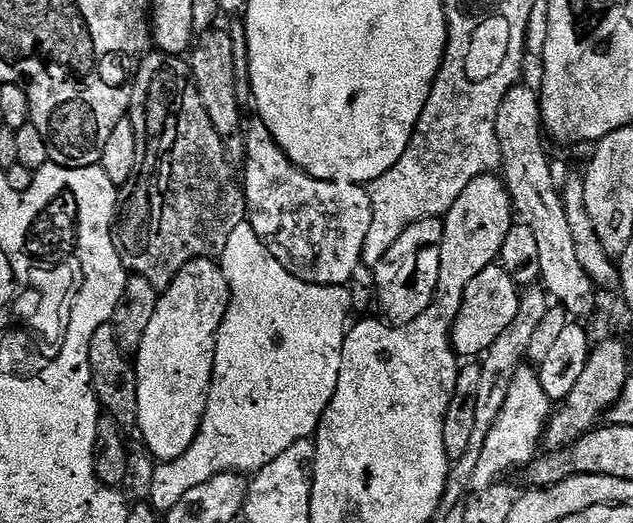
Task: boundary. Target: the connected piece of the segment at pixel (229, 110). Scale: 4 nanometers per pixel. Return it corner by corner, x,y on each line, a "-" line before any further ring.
214,28
196,35
191,47
192,54
193,82
197,85
197,91
203,100
203,108
207,108
207,116
211,116
215,132
219,132
219,136
226,140
232,140
236,134
238,137
243,130
243,121
241,122
243,108
237,99
235,48
228,29

